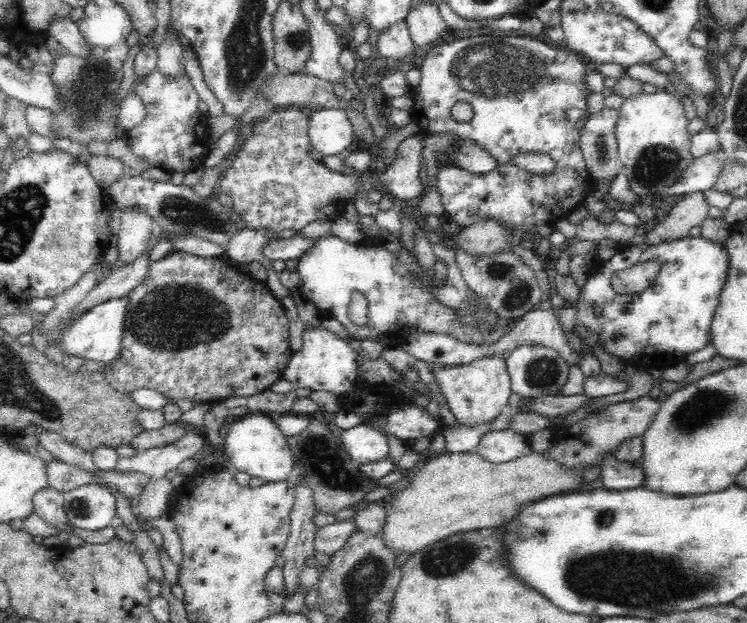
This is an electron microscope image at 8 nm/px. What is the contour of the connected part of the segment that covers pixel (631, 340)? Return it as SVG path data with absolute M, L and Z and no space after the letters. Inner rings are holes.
M685 237L677 239L676 241L660 243L659 245L646 245L638 244L638 246L630 246L627 247L622 252L616 252L614 256L612 256L612 260L606 260L604 264L602 264L602 272L604 272L604 276L602 276L602 272L600 272L600 268L598 268L598 276L594 276L598 282L584 282L584 284L580 287L580 292L578 293L578 298L576 302L570 303L569 301L563 302L562 305L558 306L558 308L554 308L554 313L556 313L556 321L558 321L558 325L560 325L560 329L564 331L564 339L566 342L568 340L568 335L574 333L574 328L576 326L586 326L590 332L596 334L598 336L598 342L601 347L604 348L604 351L608 352L611 356L616 356L623 364L633 365L638 368L643 368L644 370L648 370L650 368L667 368L673 364L677 364L684 360L685 356L692 354L693 352L698 352L698 350L702 350L708 343L712 340L711 333L711 322L712 317L714 316L716 307L719 303L720 292L723 289L724 282L726 282L727 277L727 268L728 268L728 253L724 249L722 243L715 243L713 241L705 240L704 238L692 238ZM655 258L661 265L661 271L658 273L658 276L654 279L654 282L650 284L650 286L646 290L642 290L642 292L638 292L633 295L619 295L617 292L614 292L614 289L611 285L611 276L614 272L618 272L618 270L624 270L624 268L630 268L630 266L634 266L636 262L646 262L646 260L652 260ZM592 304L596 304L596 306L602 307L602 312L600 316L596 316L592 314ZM612 334L618 334L620 336L620 342L612 342L612 340L608 340L608 338L612 338Z

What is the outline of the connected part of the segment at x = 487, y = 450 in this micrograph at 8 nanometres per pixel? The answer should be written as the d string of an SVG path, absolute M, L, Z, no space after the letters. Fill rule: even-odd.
M505 429L486 432L477 446L483 460L504 464L524 456L528 451L528 439L525 435Z

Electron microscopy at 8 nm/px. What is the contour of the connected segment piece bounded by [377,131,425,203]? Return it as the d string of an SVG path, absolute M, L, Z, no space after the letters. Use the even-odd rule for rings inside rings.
M422 131L414 132L406 137L407 139L401 143L399 150L396 153L396 157L392 160L392 164L378 174L378 180L384 188L386 188L386 194L390 194L395 202L403 203L410 198L419 197L424 193L425 186L422 185L420 179L420 156L423 148L424 135Z

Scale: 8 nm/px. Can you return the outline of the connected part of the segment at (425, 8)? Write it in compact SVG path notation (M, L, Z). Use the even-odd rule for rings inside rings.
M424 2L418 8L409 10L405 22L409 31L410 45L417 53L435 45L436 40L439 40L440 35L447 28L439 8Z

